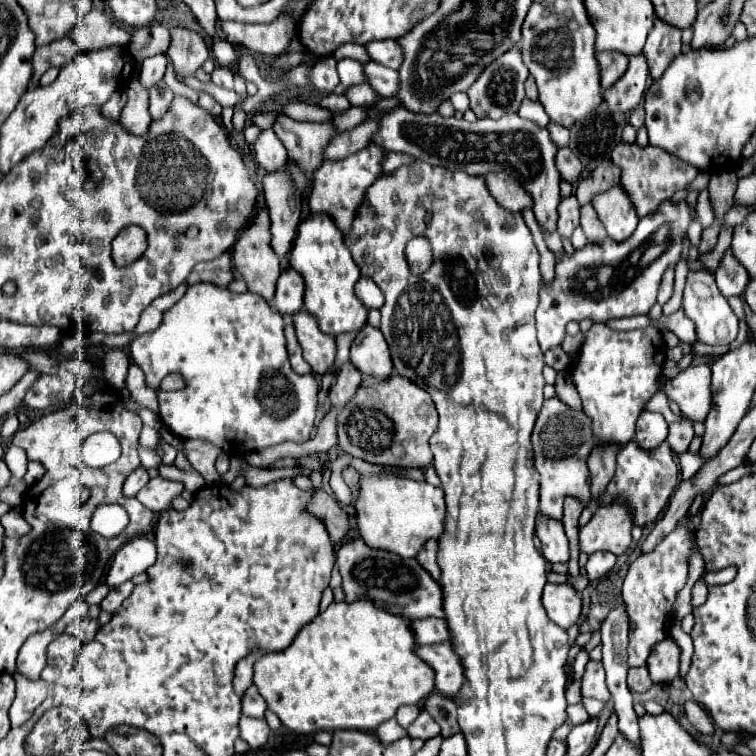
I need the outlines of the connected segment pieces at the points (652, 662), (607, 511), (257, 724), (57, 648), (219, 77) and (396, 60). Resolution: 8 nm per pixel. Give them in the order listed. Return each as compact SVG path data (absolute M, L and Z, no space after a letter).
M668 636L654 646L654 652L648 656L650 678L656 684L670 684L680 670L680 646Z
M614 502L610 506L598 506L592 520L580 528L580 552L612 552L616 556L624 554L632 544L632 516L624 502Z
M242 716L238 728L240 728L240 738L250 746L250 750L258 750L268 742L270 728L268 728L264 718Z
M60 634L58 640L54 644L50 644L48 658L50 660L52 658L68 658L68 656L78 654L78 650L80 650L80 642L78 640L74 640L74 638L66 636L66 634Z
M216 66L214 72L212 72L212 82L216 86L224 86L224 88L232 88L234 82L232 82L232 76L234 76L234 70L226 68L226 66Z
M376 40L366 44L366 54L370 60L398 70L398 64L402 62L402 50L398 48L396 40Z

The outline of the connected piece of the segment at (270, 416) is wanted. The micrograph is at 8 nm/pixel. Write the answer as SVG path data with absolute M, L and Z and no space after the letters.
M194 284L194 286L188 286L186 294L170 308L164 312L164 318L162 318L162 324L152 330L152 332L146 332L138 338L134 338L130 342L130 360L144 372L144 378L146 378L146 386L148 388L154 388L158 390L160 386L160 380L170 374L170 372L182 372L184 380L186 380L186 388L184 390L178 390L178 392L162 392L158 390L158 408L160 408L160 420L162 424L172 430L178 438L200 438L200 440L208 440L212 442L214 446L218 446L222 452L226 452L228 456L240 456L240 454L248 454L248 452L256 452L256 450L262 450L262 448L268 448L268 446L274 446L274 444L282 444L282 442L306 442L310 440L312 436L312 430L314 430L314 412L316 412L316 402L318 402L318 382L314 378L314 374L296 374L292 368L290 368L290 362L288 362L288 352L286 352L286 338L284 338L284 330L282 330L282 316L270 306L268 300L264 300L260 294L254 294L254 292L244 292L244 294L234 294L230 292L228 288L218 288L214 284Z

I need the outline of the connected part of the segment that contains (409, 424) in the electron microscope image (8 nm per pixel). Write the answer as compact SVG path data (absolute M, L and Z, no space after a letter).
M396 372L394 376L390 376L390 380L372 380L372 376L364 376L354 400L350 400L350 404L346 404L346 408L338 414L338 446L350 456L370 464L392 468L426 468L432 462L428 440L436 432L436 428L438 412L430 394L426 394L422 388L398 376Z

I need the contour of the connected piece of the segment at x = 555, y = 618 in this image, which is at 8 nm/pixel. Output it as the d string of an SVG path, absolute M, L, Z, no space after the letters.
M546 584L542 592L542 604L548 618L560 628L570 628L580 618L580 596L570 584Z

